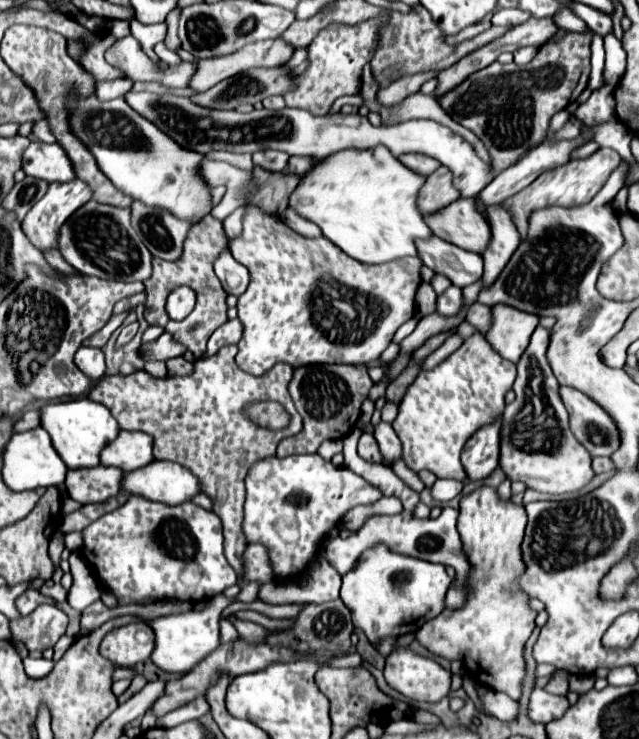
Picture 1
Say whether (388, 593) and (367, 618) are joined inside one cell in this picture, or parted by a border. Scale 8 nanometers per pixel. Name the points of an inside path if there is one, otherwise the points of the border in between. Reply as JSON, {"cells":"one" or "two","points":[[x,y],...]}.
{"cells":"one","points":[[374,603]]}

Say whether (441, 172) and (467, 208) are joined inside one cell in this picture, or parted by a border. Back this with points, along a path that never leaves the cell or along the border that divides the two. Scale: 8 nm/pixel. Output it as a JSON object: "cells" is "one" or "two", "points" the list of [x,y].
{"cells":"two","points":[[424,216],[433,215],[434,213],[440,212],[440,209],[448,208],[454,201],[457,201],[460,198]]}

